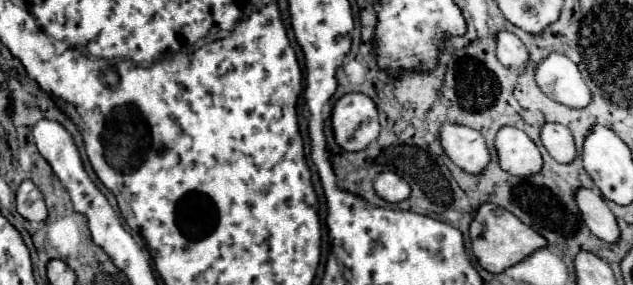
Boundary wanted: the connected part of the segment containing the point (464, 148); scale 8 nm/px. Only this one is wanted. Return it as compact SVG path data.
M443 125L441 145L447 157L463 171L477 175L489 165L489 149L479 131L463 125Z

